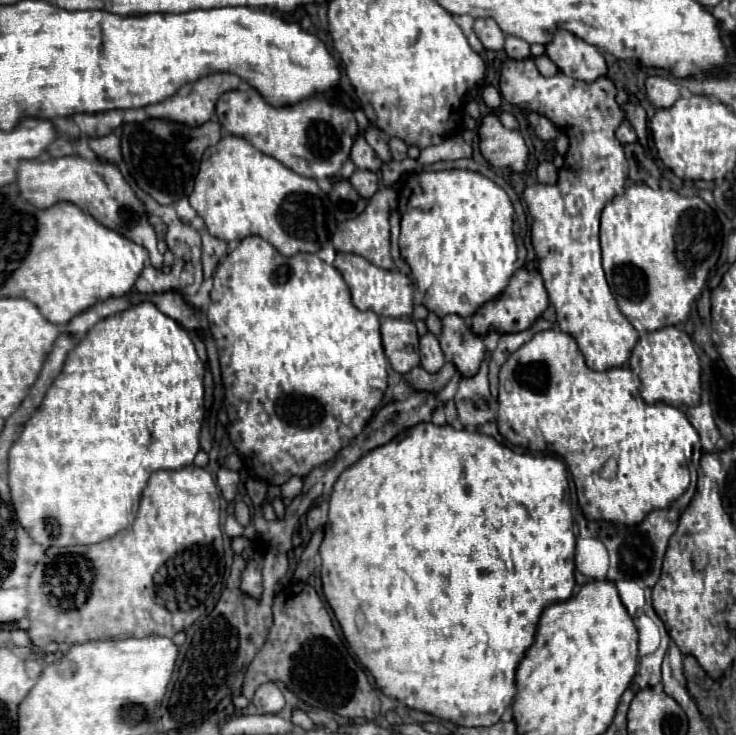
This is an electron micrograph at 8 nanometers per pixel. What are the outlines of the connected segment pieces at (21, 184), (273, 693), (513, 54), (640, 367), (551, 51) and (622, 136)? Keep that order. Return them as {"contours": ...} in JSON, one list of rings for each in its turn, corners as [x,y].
{"contours":[[[[80,156],[50,158],[46,162],[42,162],[42,160],[24,160],[18,166],[16,184],[18,184],[20,196],[24,200],[28,200],[36,208],[48,208],[48,206],[54,206],[56,202],[76,204],[84,212],[92,214],[104,226],[124,234],[126,238],[132,238],[134,242],[140,242],[150,254],[150,264],[154,268],[162,268],[164,258],[156,248],[156,232],[146,220],[144,204],[136,198],[136,194],[132,192],[132,188],[122,178],[122,174],[120,174],[120,170],[116,166],[114,166],[114,186],[112,186],[106,168],[108,166],[102,164],[102,162],[90,162],[90,160],[84,160]]],[[[266,682],[266,684],[262,684],[262,686],[256,690],[252,702],[254,702],[254,706],[256,706],[262,714],[276,714],[276,712],[280,712],[280,710],[284,708],[284,704],[286,704],[280,688],[276,686],[276,682]]],[[[506,36],[504,50],[510,58],[528,58],[530,56],[528,42],[524,42],[522,38],[516,38],[516,36]]],[[[666,326],[648,332],[634,346],[629,366],[640,378],[640,396],[648,404],[666,402],[670,406],[698,406],[700,404],[700,358],[690,336],[676,326]]],[[[568,30],[554,32],[552,40],[546,44],[546,56],[558,66],[560,72],[576,80],[594,82],[606,74],[606,60],[602,52]]],[[[626,120],[618,126],[618,130],[616,130],[616,138],[620,140],[620,144],[632,144],[632,142],[638,140],[634,128],[632,128],[630,122],[626,122]]]]}

